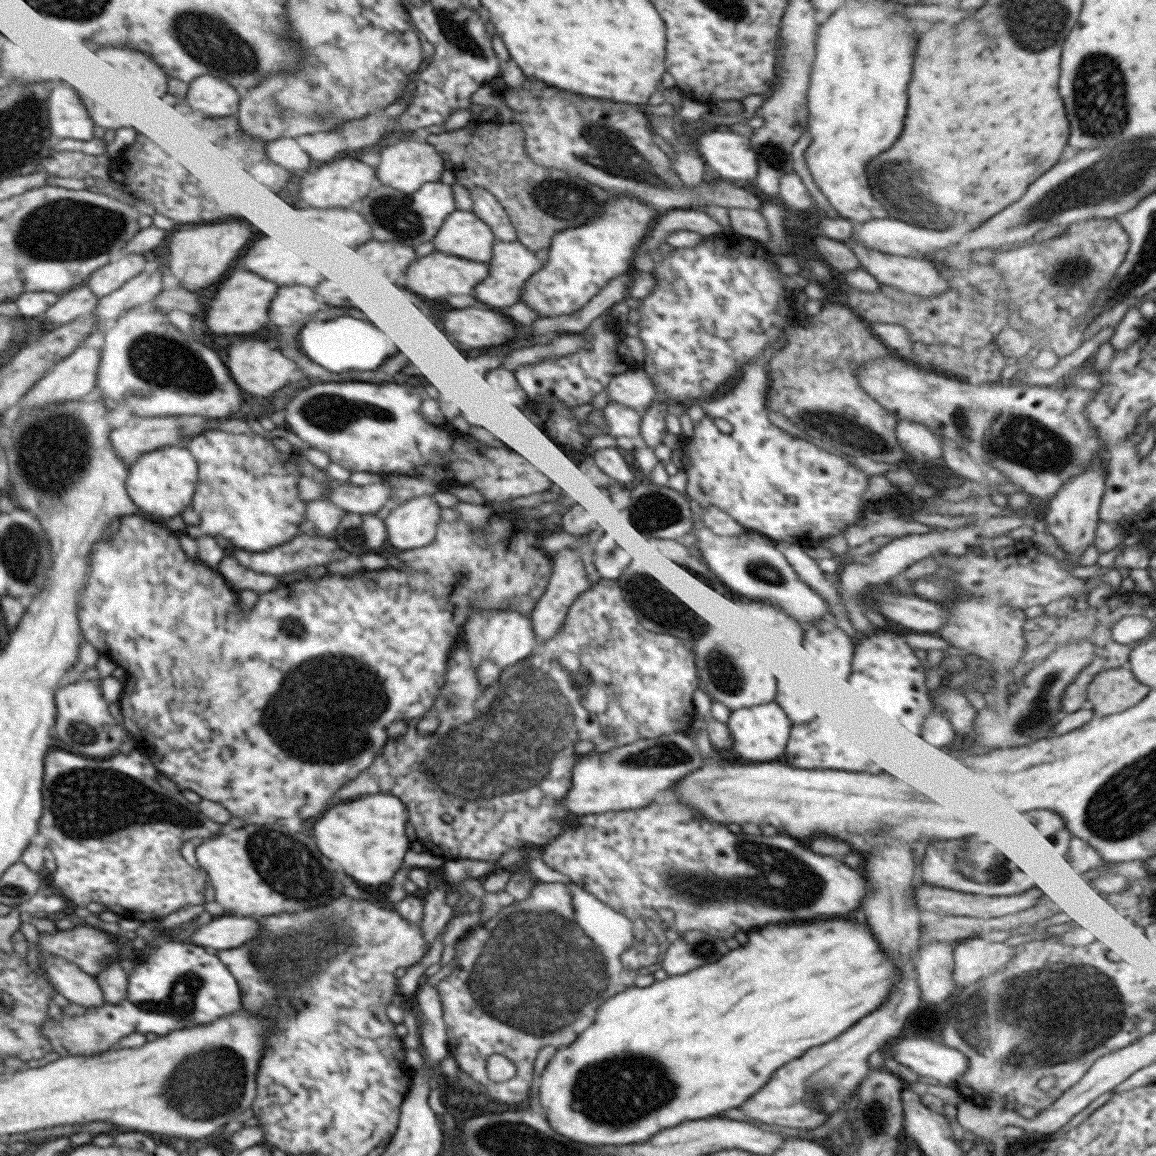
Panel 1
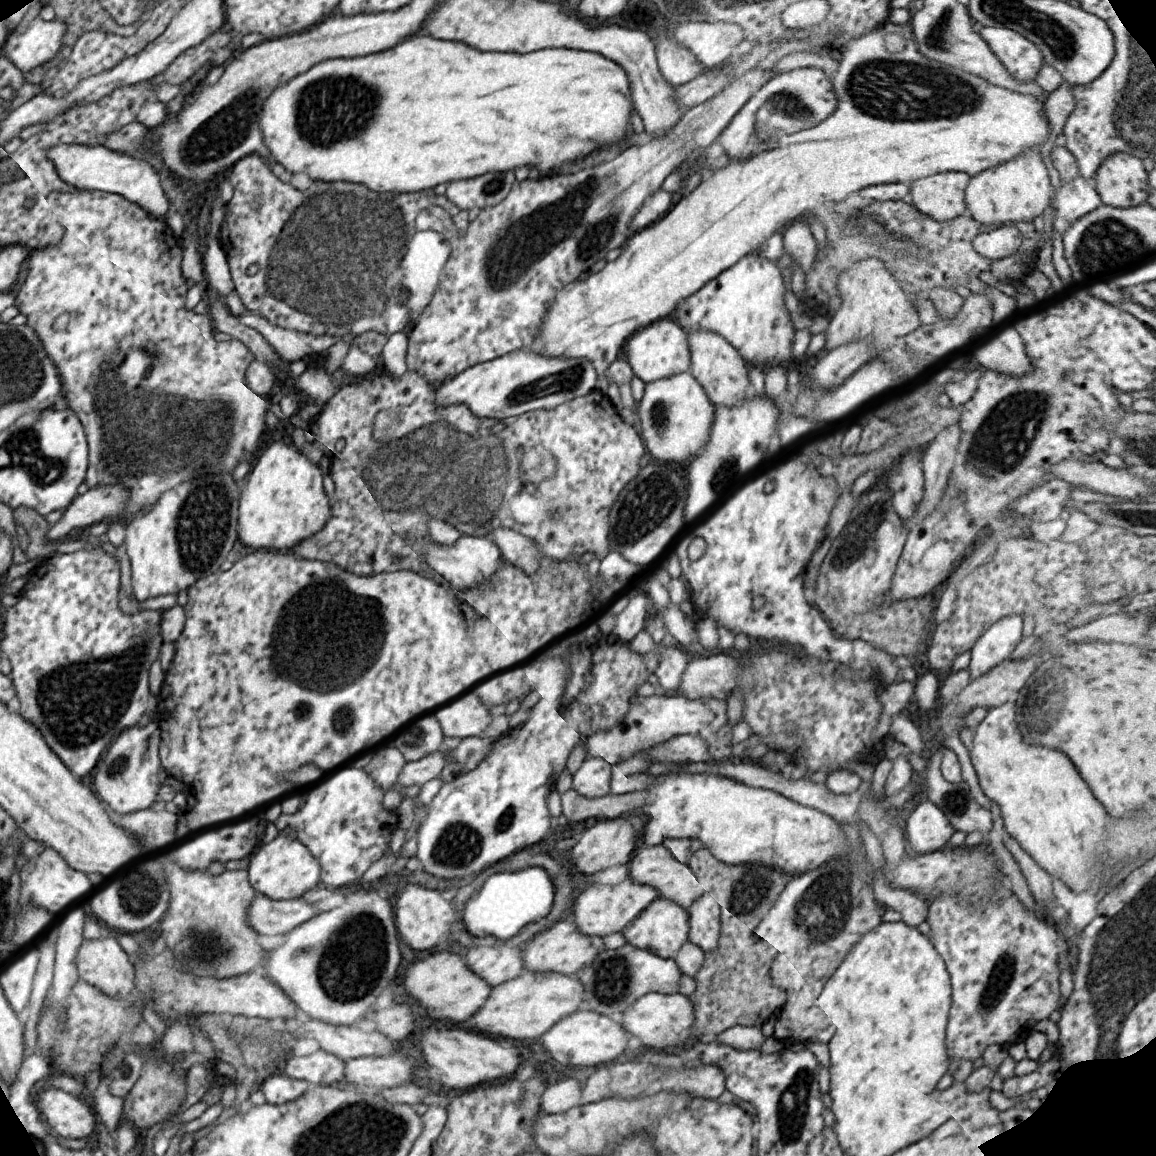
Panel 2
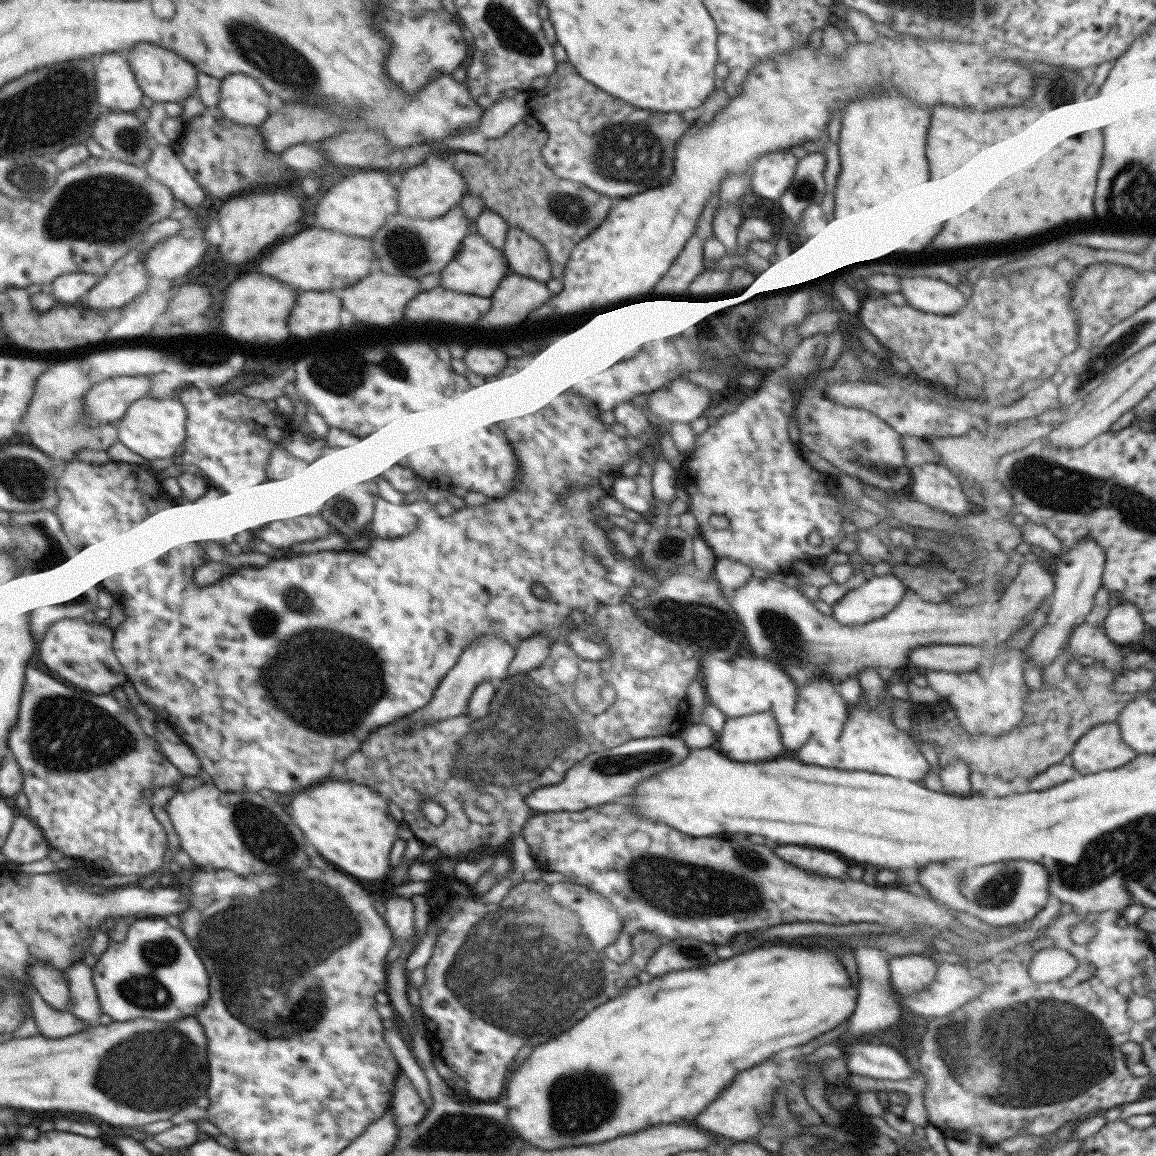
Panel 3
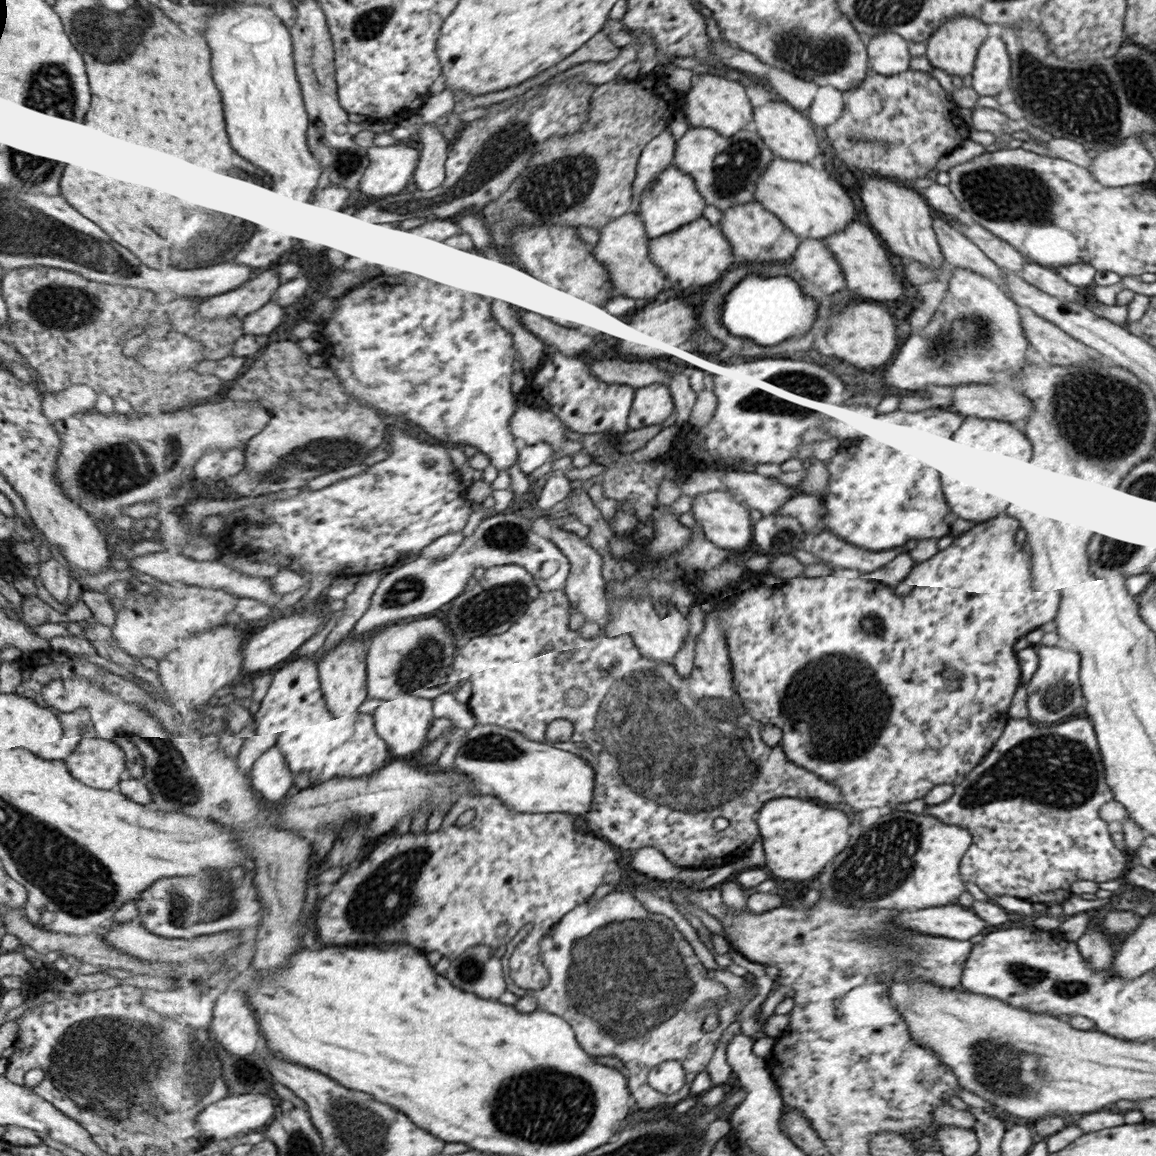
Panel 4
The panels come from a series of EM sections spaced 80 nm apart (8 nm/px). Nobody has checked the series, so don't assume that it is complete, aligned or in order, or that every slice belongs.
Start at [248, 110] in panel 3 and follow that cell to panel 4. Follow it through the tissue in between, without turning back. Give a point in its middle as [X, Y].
[885, 54]

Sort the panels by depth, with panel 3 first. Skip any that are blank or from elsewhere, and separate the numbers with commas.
3, 2, 1, 4

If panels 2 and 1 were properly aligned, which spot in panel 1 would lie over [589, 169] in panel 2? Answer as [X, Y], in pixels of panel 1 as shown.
[797, 917]

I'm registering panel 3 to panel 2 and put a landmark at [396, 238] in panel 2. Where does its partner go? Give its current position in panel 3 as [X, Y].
[581, 955]

